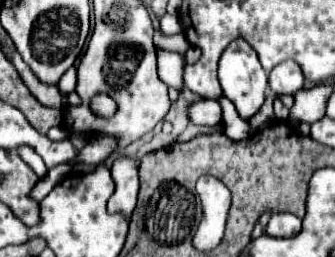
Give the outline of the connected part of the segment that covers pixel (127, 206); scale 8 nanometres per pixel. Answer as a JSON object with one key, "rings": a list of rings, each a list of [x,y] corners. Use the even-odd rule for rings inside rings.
{"rings":[[[133,158],[115,160],[111,174],[113,174],[113,182],[115,182],[115,192],[109,198],[107,210],[119,212],[131,220],[131,214],[133,214],[135,202],[137,202],[137,194],[139,194],[139,178],[137,178],[135,160]]]}

